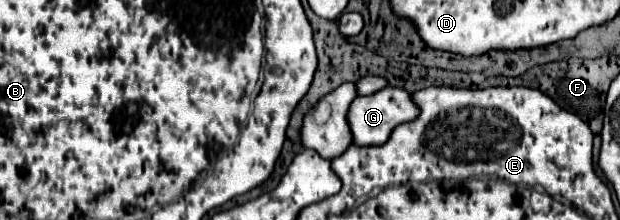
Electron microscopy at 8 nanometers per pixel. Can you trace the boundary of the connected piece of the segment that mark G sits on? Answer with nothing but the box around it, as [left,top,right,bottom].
[349,87,419,145]

